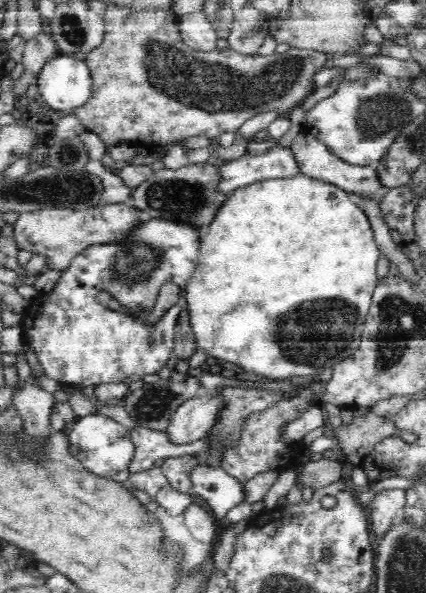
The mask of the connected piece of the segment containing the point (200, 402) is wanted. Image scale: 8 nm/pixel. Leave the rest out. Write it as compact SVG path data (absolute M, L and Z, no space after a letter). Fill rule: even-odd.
M214 391L195 396L177 408L164 432L170 434L172 442L177 445L197 441L207 436L217 424L222 406L222 398Z

